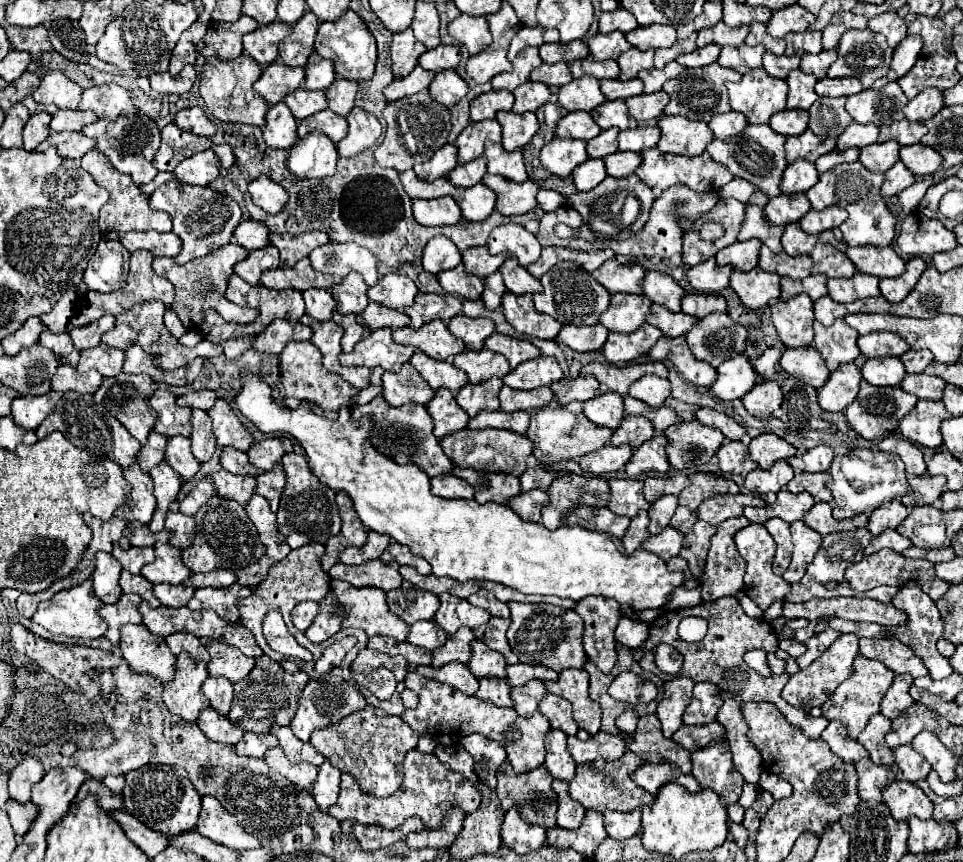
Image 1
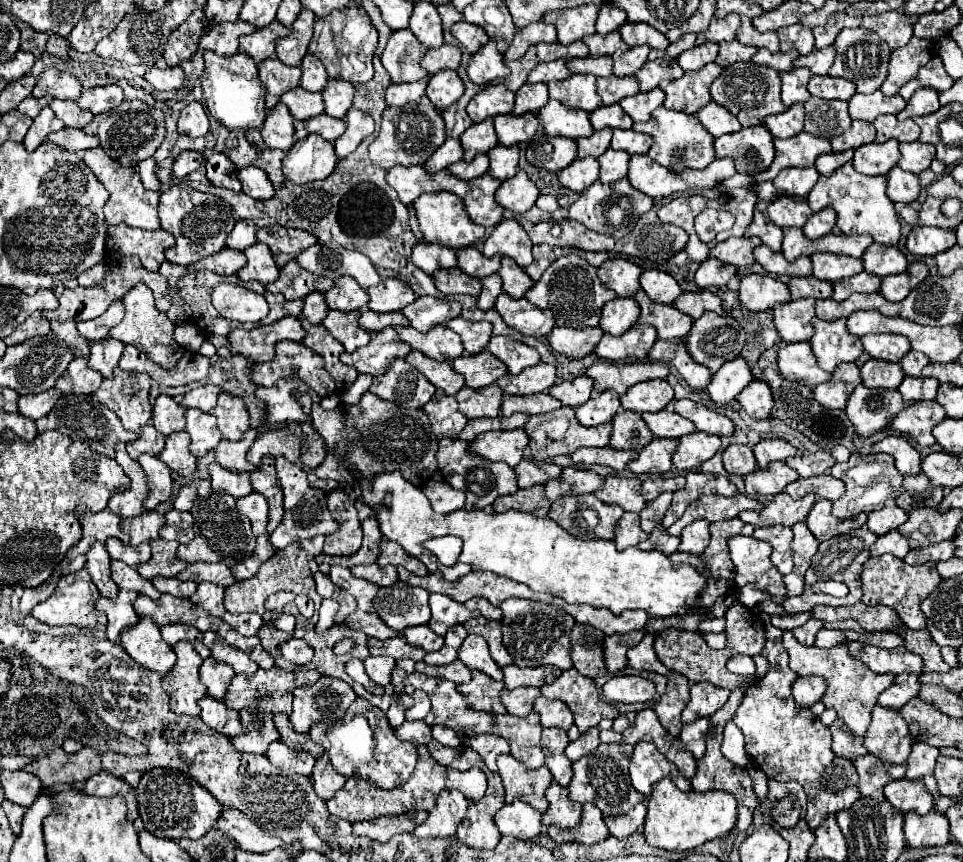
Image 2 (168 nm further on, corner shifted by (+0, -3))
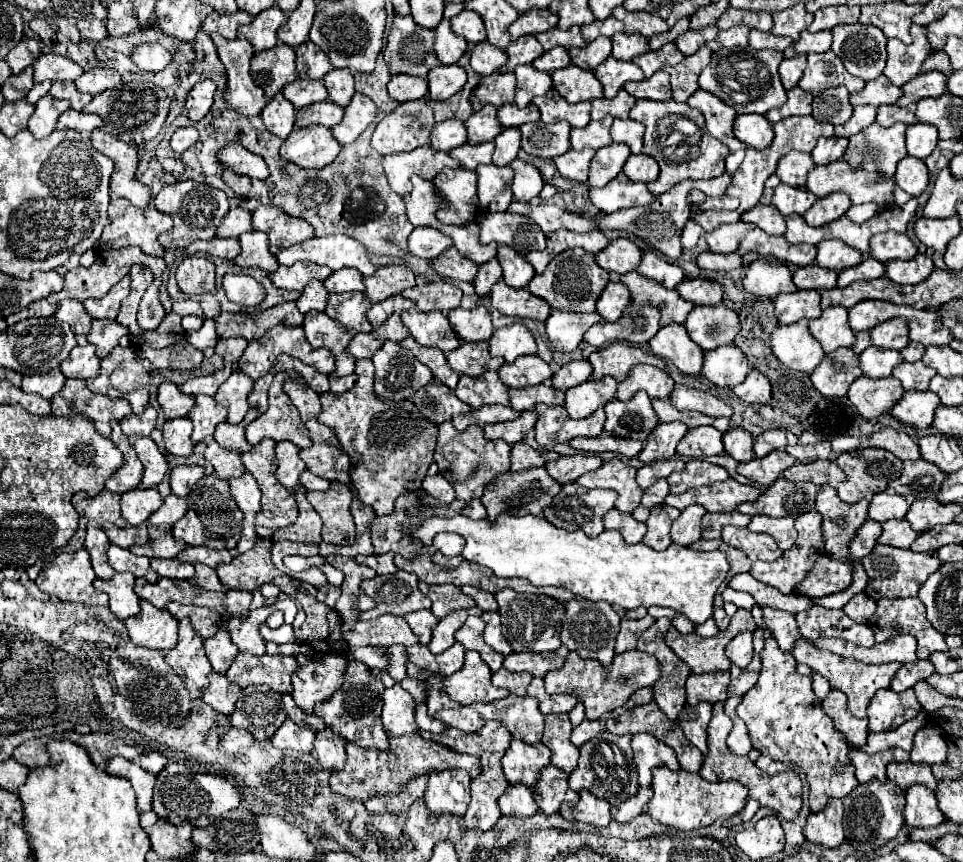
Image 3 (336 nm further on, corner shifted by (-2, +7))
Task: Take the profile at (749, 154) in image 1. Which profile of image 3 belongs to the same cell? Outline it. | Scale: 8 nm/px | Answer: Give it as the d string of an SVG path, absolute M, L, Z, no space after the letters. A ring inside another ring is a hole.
M737 115L733 133L741 143L757 151L769 149L773 141L773 127L763 115Z

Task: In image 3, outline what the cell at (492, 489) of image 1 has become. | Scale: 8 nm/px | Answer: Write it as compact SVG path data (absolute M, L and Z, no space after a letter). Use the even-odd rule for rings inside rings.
M451 423L439 425L435 461L439 465L439 473L453 485L459 499L471 501L483 495L483 489L501 473L511 469L511 445L505 441L487 441L483 437L483 429L477 425L469 425L465 431L457 431Z

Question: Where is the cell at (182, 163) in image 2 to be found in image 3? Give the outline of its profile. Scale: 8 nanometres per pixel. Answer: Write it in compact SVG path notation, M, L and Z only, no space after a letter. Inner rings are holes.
M181 127L175 131L175 135L171 137L171 149L175 155L181 155L183 151L187 151L189 147L193 147L197 143L197 129L195 127Z

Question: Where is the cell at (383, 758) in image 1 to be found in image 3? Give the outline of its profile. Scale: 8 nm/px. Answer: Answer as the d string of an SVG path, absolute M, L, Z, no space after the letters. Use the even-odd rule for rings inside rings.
M349 661L349 669L345 673L345 685L341 685L337 695L333 695L329 701L315 705L313 713L317 717L321 717L325 721L325 725L329 729L333 729L333 733L343 737L345 741L355 743L363 749L375 749L375 751L391 753L389 735L381 723L381 705L383 705L381 695L383 695L383 691L385 691L383 683L375 675L369 673L367 665L357 663L357 661Z

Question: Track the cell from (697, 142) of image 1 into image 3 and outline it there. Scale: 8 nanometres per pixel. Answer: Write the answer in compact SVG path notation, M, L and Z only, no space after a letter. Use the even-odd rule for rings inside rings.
M639 99L631 109L631 119L641 121L645 125L645 139L643 139L643 153L653 155L661 167L657 181L649 183L649 191L653 195L661 195L669 191L675 183L683 179L713 179L725 171L725 159L731 153L721 141L709 137L705 133L705 119L701 111L695 111L687 103L677 101L643 101ZM675 115L675 123L667 129L661 127L665 117Z

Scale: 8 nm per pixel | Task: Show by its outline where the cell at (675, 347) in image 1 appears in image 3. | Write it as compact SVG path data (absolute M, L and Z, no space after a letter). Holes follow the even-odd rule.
M671 323L661 327L649 341L649 347L655 355L673 361L673 365L687 375L699 375L703 369L703 351L689 339L683 325Z

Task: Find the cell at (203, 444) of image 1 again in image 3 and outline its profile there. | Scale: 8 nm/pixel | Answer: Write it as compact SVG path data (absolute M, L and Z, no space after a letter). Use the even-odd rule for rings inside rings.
M197 395L195 397L195 407L189 411L189 419L193 421L193 443L205 441L213 437L215 427L227 419L227 409L225 405L217 403L213 397L207 395Z

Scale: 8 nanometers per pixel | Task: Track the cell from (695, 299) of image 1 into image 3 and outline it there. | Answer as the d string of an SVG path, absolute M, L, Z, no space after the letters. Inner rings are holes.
M683 279L675 289L683 299L695 305L719 305L723 295L723 287L709 279Z

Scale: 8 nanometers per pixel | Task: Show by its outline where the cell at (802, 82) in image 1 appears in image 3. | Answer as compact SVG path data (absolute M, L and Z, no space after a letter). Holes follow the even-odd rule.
M797 55L793 59L785 57L781 61L781 65L779 65L779 75L781 75L783 87L785 89L793 89L799 83L805 67L807 67L807 55Z

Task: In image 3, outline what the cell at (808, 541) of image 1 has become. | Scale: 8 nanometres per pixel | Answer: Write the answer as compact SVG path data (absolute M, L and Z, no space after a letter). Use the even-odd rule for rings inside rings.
M809 511L803 513L801 517L795 519L795 529L799 533L795 545L783 553L783 557L779 557L773 563L765 563L765 561L755 561L751 567L751 575L759 581L763 581L765 585L777 587L781 593L793 593L793 589L807 577L807 573L813 569L813 563L817 557L821 557L821 553L825 553L825 545L823 545L823 535L821 535L821 515L817 511Z

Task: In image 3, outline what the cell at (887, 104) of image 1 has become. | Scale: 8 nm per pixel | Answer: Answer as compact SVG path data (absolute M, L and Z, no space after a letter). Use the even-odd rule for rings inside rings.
M881 75L873 81L867 81L861 91L851 93L851 105L853 107L857 107L857 105L873 105L873 107L893 105L893 103L897 103L897 99L901 99L901 95L903 95L903 89L891 85L887 81L887 77Z

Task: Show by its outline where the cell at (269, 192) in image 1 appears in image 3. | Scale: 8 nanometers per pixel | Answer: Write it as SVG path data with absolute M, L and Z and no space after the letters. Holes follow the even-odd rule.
M227 145L219 155L219 161L227 167L231 167L235 173L251 177L251 179L261 179L265 181L269 177L269 169L263 161L263 157L253 155L251 151L247 151L241 145Z

